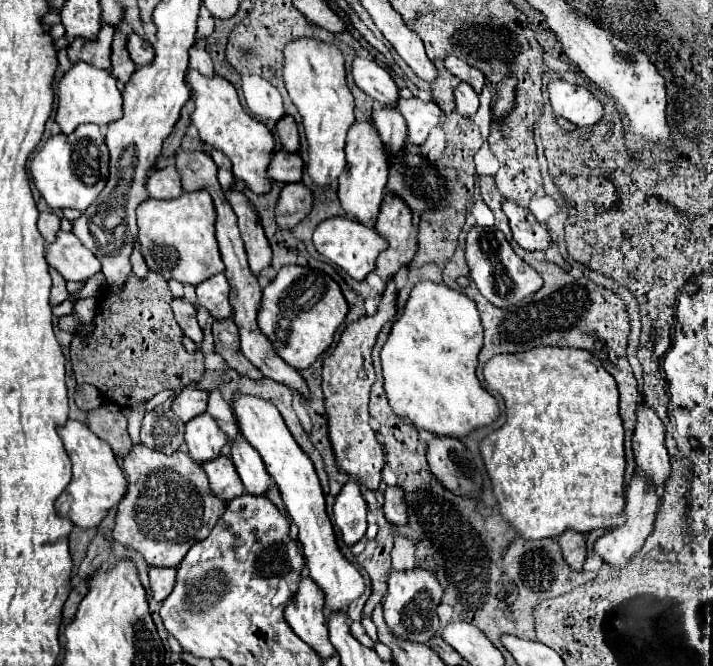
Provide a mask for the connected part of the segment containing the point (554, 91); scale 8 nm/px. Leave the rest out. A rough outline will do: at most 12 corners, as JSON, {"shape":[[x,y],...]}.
{"shape":[[557,79],[547,89],[557,117],[591,127],[603,107],[585,87]]}

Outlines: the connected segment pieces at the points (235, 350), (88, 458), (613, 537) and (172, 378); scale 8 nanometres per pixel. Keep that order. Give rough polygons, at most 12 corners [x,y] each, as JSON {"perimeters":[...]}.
{"perimeters":[[[233,319],[213,323],[215,353],[239,375],[261,379],[239,351]],[[85,423],[59,427],[73,479],[55,508],[97,527],[125,493],[113,449]],[[635,473],[625,523],[593,545],[593,555],[625,569],[653,531],[657,489]],[[131,273],[71,341],[77,383],[119,407],[198,383],[173,293]]]}

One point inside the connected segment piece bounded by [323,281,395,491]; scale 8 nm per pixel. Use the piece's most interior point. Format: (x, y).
(348, 374)

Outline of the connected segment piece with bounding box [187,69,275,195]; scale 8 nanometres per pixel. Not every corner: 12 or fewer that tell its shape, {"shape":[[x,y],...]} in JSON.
{"shape":[[189,69],[191,125],[253,193],[269,191],[271,131],[235,87]]}

